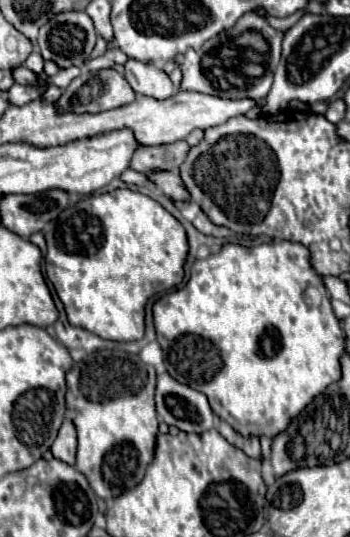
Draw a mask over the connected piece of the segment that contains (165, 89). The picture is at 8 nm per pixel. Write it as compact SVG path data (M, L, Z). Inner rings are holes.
M128 60L124 68L126 80L136 94L152 96L156 100L168 100L170 96L174 96L174 84L162 72L162 68L138 60Z

